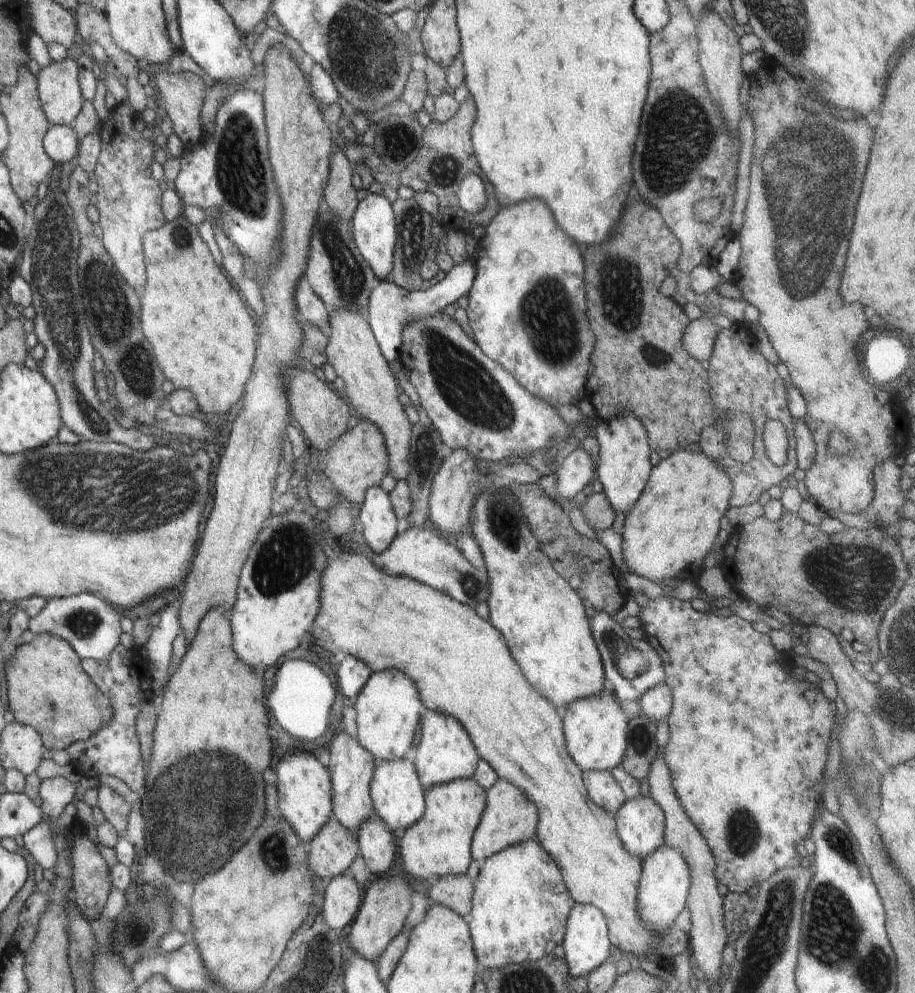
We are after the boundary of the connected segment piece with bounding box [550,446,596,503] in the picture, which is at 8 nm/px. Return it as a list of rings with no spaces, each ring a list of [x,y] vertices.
[[[580,446],[568,454],[562,466],[555,472],[556,486],[550,491],[550,497],[553,498],[555,493],[558,496],[555,500],[557,503],[560,503],[560,500],[573,502],[574,496],[579,496],[578,492],[586,488],[592,480],[596,471],[593,462],[590,454]]]

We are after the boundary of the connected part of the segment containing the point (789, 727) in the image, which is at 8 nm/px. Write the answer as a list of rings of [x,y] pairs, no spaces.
[[[662,596],[662,598],[650,599],[644,608],[640,608],[637,616],[641,620],[645,637],[656,638],[658,646],[663,649],[664,656],[661,659],[665,670],[665,682],[672,690],[673,702],[671,712],[668,715],[670,737],[668,744],[663,747],[664,760],[670,768],[672,786],[674,786],[678,800],[682,802],[688,818],[694,822],[694,826],[700,830],[700,834],[707,839],[716,864],[714,874],[716,874],[717,882],[722,882],[729,891],[742,894],[746,893],[751,886],[759,886],[763,880],[768,880],[777,870],[786,867],[800,867],[801,857],[796,851],[796,844],[804,843],[812,826],[814,826],[814,822],[816,822],[819,809],[823,807],[823,800],[820,798],[822,780],[824,780],[822,768],[826,762],[826,746],[828,746],[828,738],[830,738],[830,730],[832,730],[832,722],[834,722],[835,704],[828,702],[822,696],[819,684],[808,684],[809,681],[805,678],[802,680],[806,680],[806,682],[798,682],[796,674],[793,671],[790,674],[791,663],[784,658],[784,653],[780,653],[774,648],[769,634],[758,632],[750,622],[738,615],[716,616],[709,611],[701,612],[694,609],[690,601]]]

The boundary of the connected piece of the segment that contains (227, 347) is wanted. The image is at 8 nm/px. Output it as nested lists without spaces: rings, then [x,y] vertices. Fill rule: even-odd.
[[[186,213],[146,232],[142,236],[142,246],[148,274],[140,298],[144,300],[144,336],[148,336],[148,340],[152,340],[152,348],[156,348],[156,362],[160,364],[164,378],[170,380],[175,389],[190,390],[196,396],[199,416],[204,418],[218,412],[228,412],[231,416],[240,404],[246,382],[252,374],[258,344],[254,322],[248,316],[242,298],[228,282],[227,275],[222,274],[214,264],[194,219]]]

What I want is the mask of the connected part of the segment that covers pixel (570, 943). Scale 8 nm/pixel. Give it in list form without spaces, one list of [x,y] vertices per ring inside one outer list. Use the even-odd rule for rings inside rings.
[[[578,904],[572,907],[566,923],[566,934],[562,941],[565,960],[570,976],[588,977],[592,970],[604,964],[610,956],[611,942],[608,936],[608,924],[604,914],[592,904]]]

